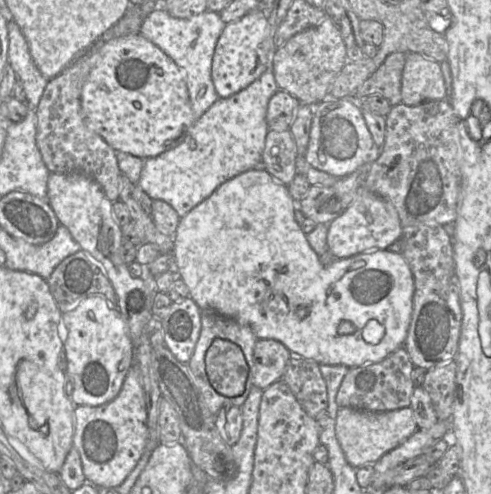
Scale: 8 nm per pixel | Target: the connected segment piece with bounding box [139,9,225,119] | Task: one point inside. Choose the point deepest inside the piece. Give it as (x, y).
(190, 42)

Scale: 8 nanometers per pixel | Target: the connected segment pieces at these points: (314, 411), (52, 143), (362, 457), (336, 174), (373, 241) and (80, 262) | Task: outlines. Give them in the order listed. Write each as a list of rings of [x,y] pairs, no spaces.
[[[292,357],[286,364],[282,377],[297,402],[312,418],[328,406],[326,382],[319,364],[302,357]]]
[[[98,50],[78,53],[58,75],[48,80],[36,108],[36,145],[50,173],[81,172],[94,179],[112,202],[119,200],[120,174],[116,151],[84,122],[80,106],[83,84],[97,64]]]
[[[410,406],[383,412],[341,407],[335,419],[335,434],[347,462],[354,468],[375,464],[418,429]]]
[[[326,96],[321,102],[312,106],[312,123],[307,149],[304,154],[306,162],[313,168],[325,172],[334,178],[344,178],[361,167],[368,166],[375,160],[380,149],[375,145],[372,135],[365,123],[359,99],[331,99]]]
[[[361,186],[346,210],[328,224],[327,248],[335,259],[349,258],[372,250],[386,250],[402,234],[402,224],[393,205]]]
[[[82,249],[61,261],[47,283],[62,313],[74,309],[88,296],[104,296],[110,303],[117,300],[103,268]]]

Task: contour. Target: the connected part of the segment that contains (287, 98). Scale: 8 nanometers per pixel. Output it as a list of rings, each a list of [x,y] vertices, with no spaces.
[[[278,89],[269,99],[266,111],[266,122],[269,130],[289,130],[300,102],[291,94]]]

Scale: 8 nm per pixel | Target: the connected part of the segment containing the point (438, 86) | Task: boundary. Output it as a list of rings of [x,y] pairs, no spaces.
[[[407,53],[401,81],[402,103],[415,106],[447,98],[447,89],[438,62],[419,53]]]

